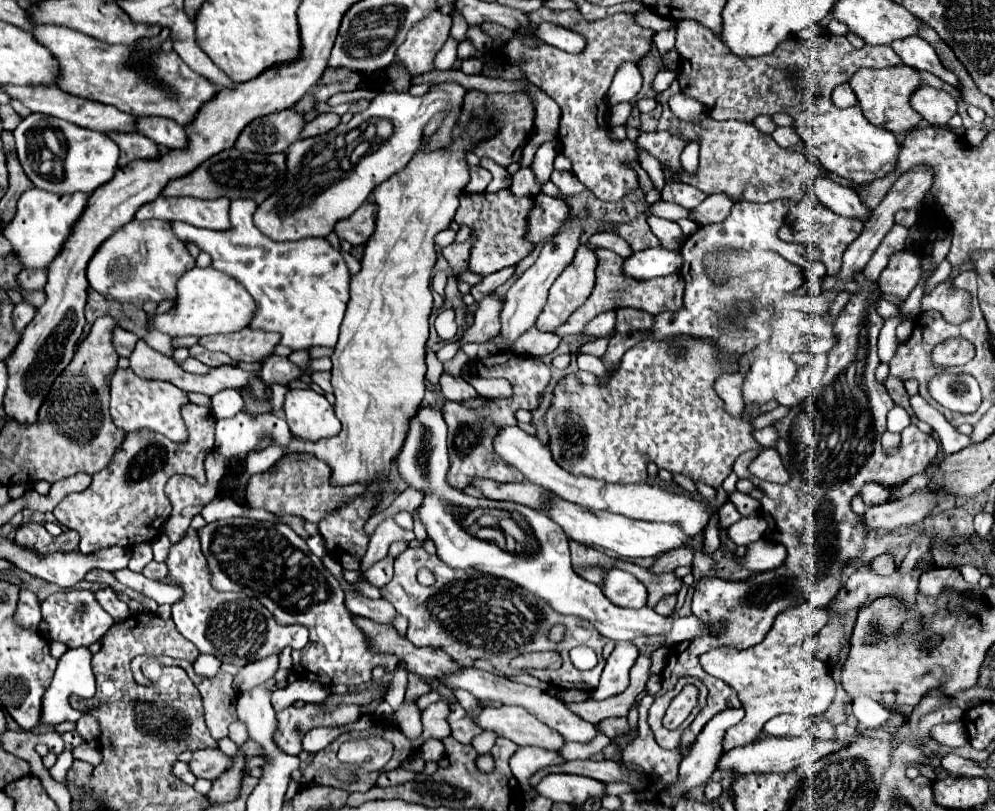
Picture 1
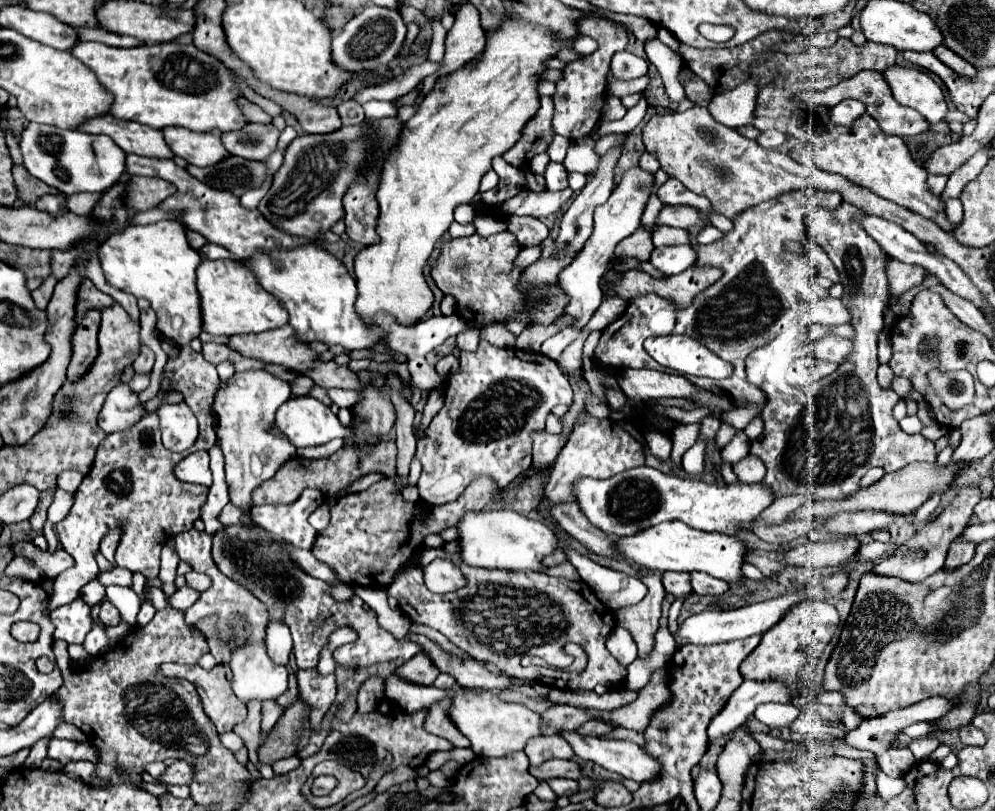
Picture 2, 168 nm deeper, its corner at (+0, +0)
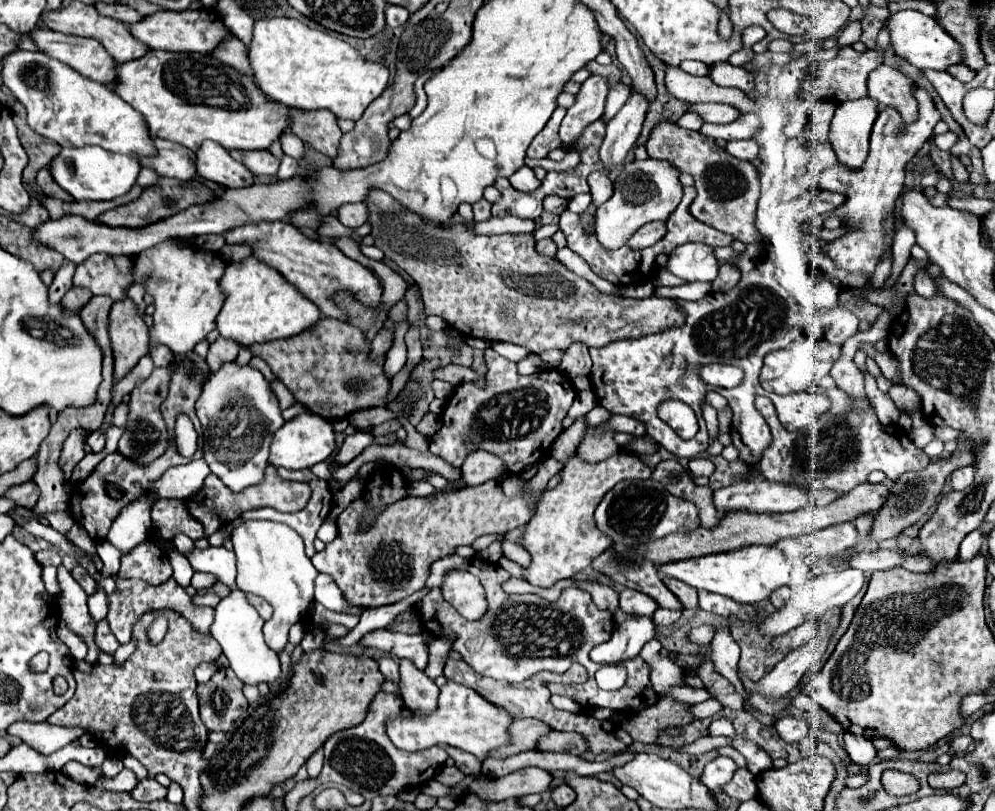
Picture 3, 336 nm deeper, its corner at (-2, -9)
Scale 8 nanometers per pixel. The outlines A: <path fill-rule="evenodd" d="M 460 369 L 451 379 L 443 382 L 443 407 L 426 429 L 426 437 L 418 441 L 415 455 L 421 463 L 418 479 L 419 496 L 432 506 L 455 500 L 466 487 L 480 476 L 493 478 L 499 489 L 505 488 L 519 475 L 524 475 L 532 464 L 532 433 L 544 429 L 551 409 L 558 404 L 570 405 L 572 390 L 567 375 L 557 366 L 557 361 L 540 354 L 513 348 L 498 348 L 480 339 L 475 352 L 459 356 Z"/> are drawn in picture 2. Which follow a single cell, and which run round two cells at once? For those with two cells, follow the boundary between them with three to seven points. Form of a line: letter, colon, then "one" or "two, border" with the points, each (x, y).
A: one

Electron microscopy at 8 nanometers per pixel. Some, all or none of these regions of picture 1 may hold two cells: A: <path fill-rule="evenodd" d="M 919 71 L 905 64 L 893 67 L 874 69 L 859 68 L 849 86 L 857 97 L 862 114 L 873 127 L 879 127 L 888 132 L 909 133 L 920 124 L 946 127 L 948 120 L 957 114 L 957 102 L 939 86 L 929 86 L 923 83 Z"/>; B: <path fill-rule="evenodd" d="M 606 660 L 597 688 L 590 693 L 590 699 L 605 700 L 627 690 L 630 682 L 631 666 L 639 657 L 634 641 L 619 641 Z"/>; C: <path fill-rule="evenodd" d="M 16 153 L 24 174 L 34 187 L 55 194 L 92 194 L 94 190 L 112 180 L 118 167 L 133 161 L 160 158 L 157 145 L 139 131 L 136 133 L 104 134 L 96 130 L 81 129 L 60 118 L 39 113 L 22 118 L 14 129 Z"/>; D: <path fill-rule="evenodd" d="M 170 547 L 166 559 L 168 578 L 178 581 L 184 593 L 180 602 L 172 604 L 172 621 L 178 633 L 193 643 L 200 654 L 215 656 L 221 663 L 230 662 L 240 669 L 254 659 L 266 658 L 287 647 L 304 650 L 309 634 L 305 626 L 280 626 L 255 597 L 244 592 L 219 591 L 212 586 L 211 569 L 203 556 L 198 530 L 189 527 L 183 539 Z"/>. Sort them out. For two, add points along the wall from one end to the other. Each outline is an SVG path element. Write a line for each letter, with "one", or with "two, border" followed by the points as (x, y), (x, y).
A: two, border (922, 83), (910, 94), (908, 101), (923, 121)
B: one
C: two, border (108, 134), (118, 147), (118, 166)
D: one

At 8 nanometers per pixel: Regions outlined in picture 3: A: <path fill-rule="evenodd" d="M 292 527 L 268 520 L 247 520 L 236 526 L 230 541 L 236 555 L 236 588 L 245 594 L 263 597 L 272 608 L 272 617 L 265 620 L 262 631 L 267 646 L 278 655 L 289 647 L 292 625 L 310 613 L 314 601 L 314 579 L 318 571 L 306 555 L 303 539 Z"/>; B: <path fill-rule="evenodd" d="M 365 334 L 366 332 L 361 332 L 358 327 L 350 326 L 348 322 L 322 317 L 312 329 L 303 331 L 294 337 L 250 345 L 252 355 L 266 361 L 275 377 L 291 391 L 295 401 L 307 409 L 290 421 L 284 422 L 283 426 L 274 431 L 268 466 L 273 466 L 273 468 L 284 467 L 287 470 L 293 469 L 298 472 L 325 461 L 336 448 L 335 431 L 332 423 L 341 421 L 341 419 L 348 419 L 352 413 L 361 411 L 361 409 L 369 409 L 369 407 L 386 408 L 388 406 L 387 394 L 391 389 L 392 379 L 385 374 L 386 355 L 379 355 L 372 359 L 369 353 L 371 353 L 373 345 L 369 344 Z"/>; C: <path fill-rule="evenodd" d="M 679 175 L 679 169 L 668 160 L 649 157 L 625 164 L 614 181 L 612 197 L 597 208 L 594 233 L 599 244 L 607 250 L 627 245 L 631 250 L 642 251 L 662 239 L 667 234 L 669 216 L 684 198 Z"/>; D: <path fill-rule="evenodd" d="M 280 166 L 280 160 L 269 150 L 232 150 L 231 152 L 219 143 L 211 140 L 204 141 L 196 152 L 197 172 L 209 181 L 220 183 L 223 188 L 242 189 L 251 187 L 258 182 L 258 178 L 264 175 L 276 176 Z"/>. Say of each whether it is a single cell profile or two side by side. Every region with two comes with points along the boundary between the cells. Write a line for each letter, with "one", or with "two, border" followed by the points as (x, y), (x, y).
A: one
B: two, border (307, 411), (318, 414), (331, 423)
C: two, border (665, 222), (658, 220), (646, 222), (626, 241), (626, 244)
D: two, border (230, 152), (234, 158), (242, 162), (257, 178)

